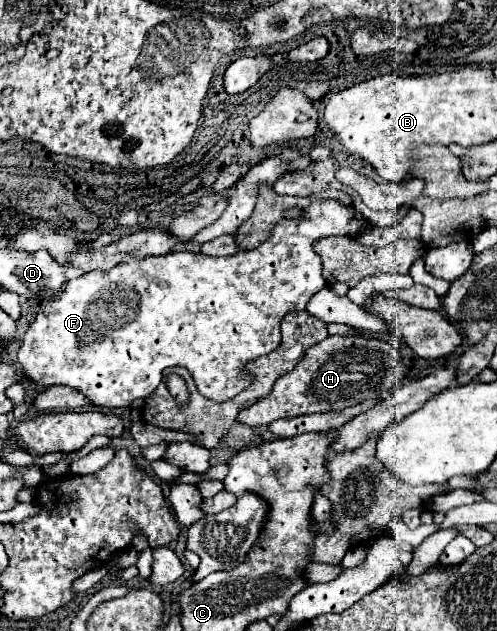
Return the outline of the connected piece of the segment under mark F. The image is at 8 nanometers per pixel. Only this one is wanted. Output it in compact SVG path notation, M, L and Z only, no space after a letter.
M326 199L326 201L314 201L306 213L304 213L304 219L300 221L294 221L294 219L282 219L276 223L276 227L272 229L270 237L266 241L262 241L256 249L252 251L238 251L236 255L230 255L230 257L206 257L206 255L200 255L200 253L166 253L166 255L160 255L160 257L146 257L146 259L126 259L124 263L116 265L114 269L110 271L90 271L90 273L84 273L76 279L70 279L66 283L66 289L64 293L56 299L56 301L50 301L46 303L36 319L30 323L26 335L24 335L24 341L22 341L22 347L18 349L18 361L24 369L24 375L38 383L38 385L44 385L44 387L52 387L52 385L68 385L76 391L82 391L82 395L86 395L86 399L90 399L92 405L96 407L130 407L130 403L134 399L144 399L148 397L162 381L162 373L164 369L168 367L174 367L174 365L184 365L192 375L194 375L194 381L196 381L196 387L198 391L212 399L212 401L228 401L232 399L234 395L238 395L242 389L246 389L250 385L250 375L246 375L242 371L244 363L260 357L260 355L266 355L270 351L274 351L280 343L280 321L282 317L288 313L288 311L296 311L296 309L306 309L306 303L310 301L310 297L314 293L318 293L322 287L326 287L326 281L322 277L322 267L320 267L320 259L318 255L312 251L312 245L314 241L322 239L322 237L330 237L330 235L362 235L370 231L366 219L354 209L354 207L344 207L342 203L338 201L332 201L332 199Z

